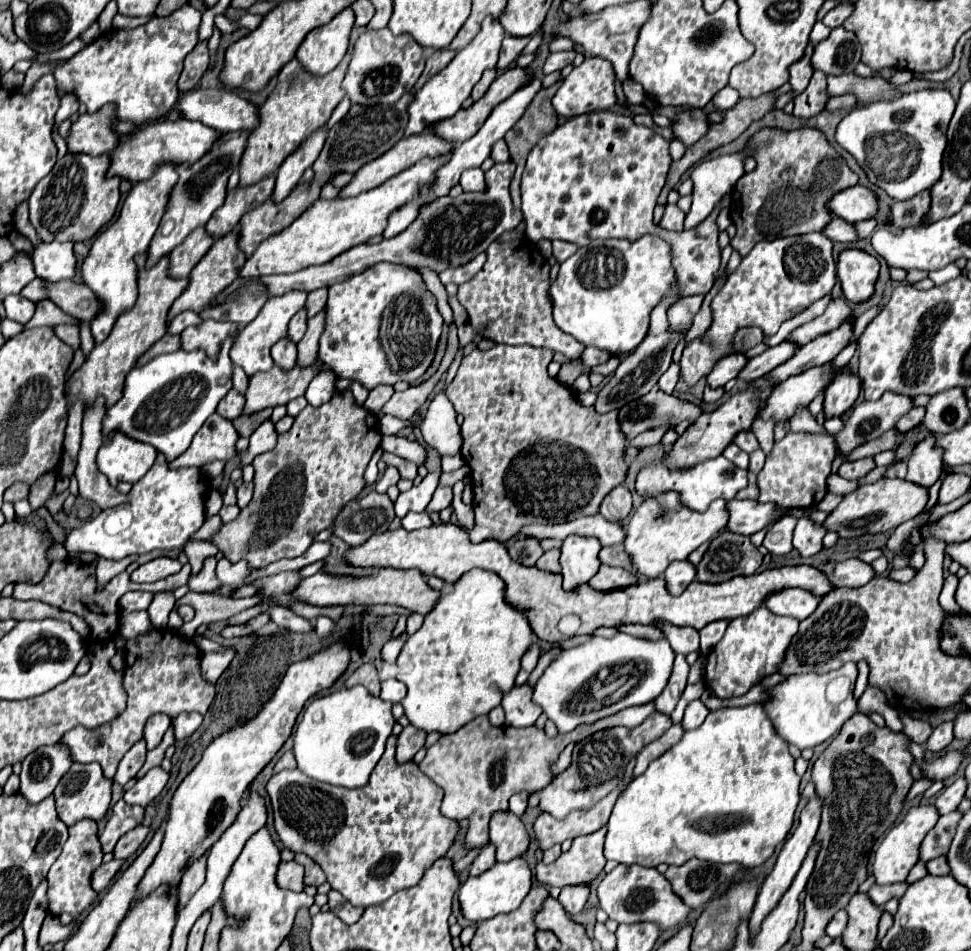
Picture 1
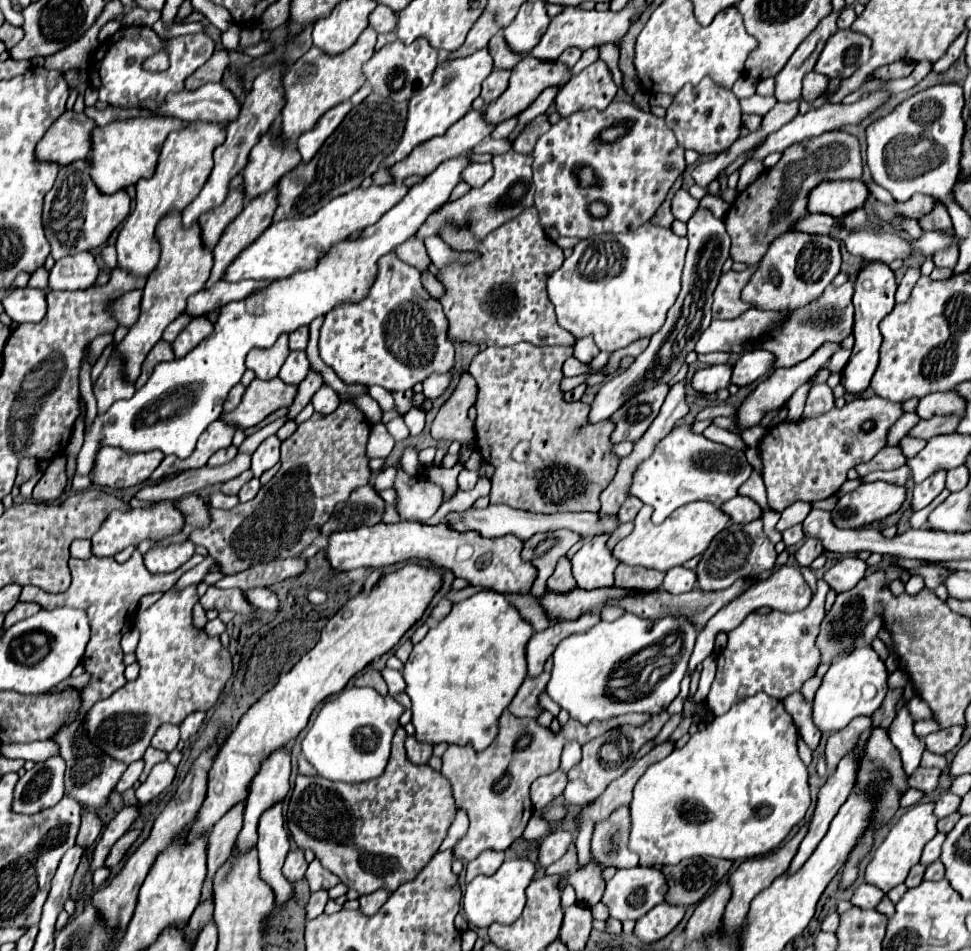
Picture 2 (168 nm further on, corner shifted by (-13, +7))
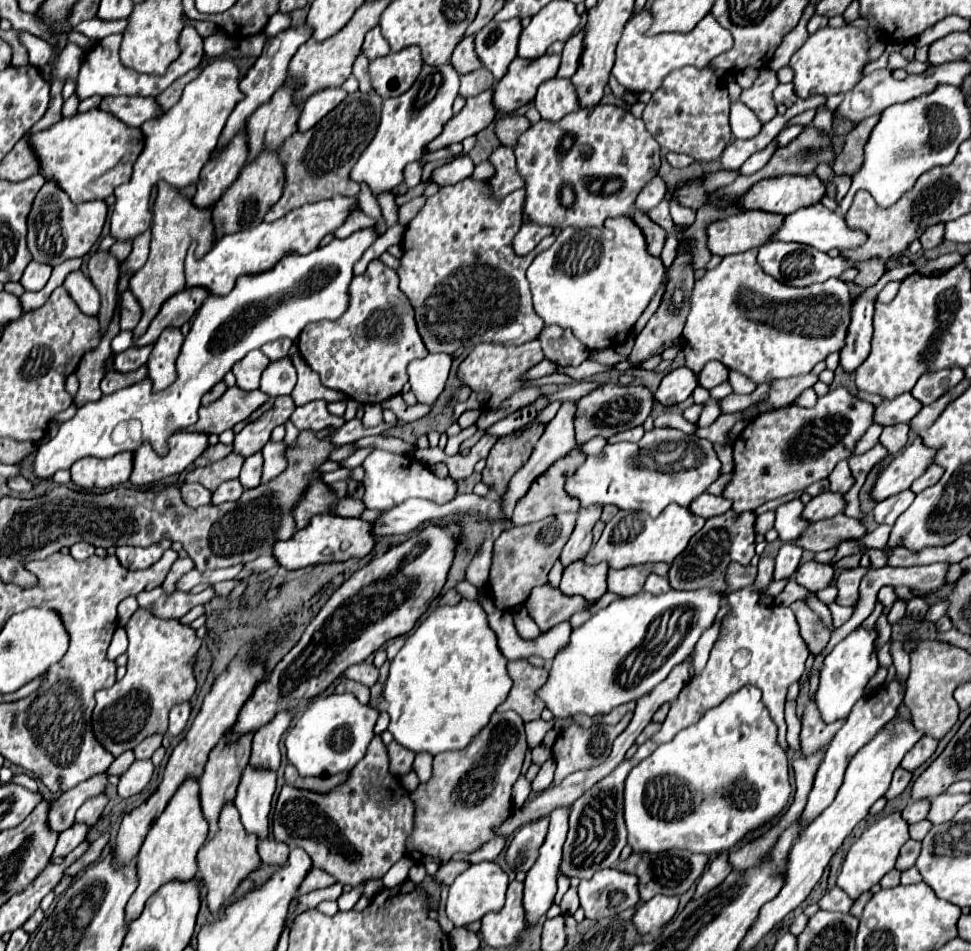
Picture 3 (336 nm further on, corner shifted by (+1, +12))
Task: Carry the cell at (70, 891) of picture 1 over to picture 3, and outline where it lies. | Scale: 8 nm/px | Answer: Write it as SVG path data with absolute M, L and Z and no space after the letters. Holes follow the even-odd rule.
M102 792L98 796L86 800L86 804L82 804L78 808L78 812L76 812L76 822L84 822L84 824L90 824L90 826L96 824L96 820L102 814L102 810L106 808L106 804L108 804L108 798Z

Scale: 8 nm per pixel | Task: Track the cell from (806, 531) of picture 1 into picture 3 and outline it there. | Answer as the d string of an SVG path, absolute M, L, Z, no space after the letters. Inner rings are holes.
M784 544L776 556L776 568L774 568L774 580L790 580L800 564L802 548L796 544Z

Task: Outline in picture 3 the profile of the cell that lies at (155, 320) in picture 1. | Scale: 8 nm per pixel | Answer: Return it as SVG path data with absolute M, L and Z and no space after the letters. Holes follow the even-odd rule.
M164 180L158 182L158 196L156 196L152 212L154 212L154 224L152 224L152 244L150 244L148 262L130 278L130 290L144 308L142 320L134 328L136 338L146 332L152 318L160 312L162 304L176 292L184 290L184 284L186 284L184 258L186 258L188 246L196 240L198 242L196 256L202 256L214 246L214 240L216 240L212 208L208 208L206 212L202 212L200 208L194 208L190 198L184 198L178 188L166 184Z

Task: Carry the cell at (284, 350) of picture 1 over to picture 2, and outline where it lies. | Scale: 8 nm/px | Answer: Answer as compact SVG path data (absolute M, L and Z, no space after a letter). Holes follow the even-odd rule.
M292 351L286 359L286 363L280 369L280 379L290 385L300 385L300 381L306 377L310 369L310 361L306 357L306 351Z

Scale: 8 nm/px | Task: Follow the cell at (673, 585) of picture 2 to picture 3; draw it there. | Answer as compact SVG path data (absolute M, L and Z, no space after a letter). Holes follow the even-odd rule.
M650 574L648 580L646 580L646 584L644 584L644 590L658 596L658 594L668 592L668 590L670 590L670 584L668 584L666 578L662 578L662 576L658 576L658 574Z

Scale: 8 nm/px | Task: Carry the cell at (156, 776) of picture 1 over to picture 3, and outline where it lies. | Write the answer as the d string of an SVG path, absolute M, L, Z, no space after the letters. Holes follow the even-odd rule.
M136 760L132 766L120 776L118 782L118 796L120 798L130 798L138 792L144 790L144 786L150 782L154 772L154 766L150 760Z

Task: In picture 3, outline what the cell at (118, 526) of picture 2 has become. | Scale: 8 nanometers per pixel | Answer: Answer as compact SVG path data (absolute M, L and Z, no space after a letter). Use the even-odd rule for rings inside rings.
M78 542L74 546L70 546L70 556L74 560L86 560L94 554L94 546L90 546L88 542Z

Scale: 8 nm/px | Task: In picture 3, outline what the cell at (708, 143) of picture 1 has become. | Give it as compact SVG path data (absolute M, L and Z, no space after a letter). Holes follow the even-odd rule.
M636 210L632 220L642 226L642 234L646 236L646 250L652 256L660 256L662 248L664 248L664 240L666 240L666 230L662 230L658 224L654 224L642 210Z

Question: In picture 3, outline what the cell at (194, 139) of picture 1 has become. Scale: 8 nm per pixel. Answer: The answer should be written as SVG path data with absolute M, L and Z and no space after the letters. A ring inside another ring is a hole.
M96 108L88 112L76 112L74 116L62 118L60 122L56 122L46 130L30 134L28 144L40 162L40 174L46 180L54 180L70 196L74 204L80 204L90 200L104 200L120 184L126 184L130 180L132 166L144 148L144 134L140 132L140 128L130 128L122 124L122 120L118 120L114 114Z

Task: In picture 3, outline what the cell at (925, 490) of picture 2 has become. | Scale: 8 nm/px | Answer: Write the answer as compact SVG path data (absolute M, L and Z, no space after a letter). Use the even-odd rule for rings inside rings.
M904 490L900 494L896 494L896 496L890 496L890 498L882 500L882 502L878 502L876 508L874 508L874 520L878 524L890 524L892 526L894 520L912 504L914 496L916 496L914 492Z

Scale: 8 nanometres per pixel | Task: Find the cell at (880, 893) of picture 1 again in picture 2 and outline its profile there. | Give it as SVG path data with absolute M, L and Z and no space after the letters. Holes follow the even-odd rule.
M862 883L850 901L852 901L852 905L858 905L862 909L874 909L884 899L884 895L886 893L882 893L882 889L876 889L876 885Z

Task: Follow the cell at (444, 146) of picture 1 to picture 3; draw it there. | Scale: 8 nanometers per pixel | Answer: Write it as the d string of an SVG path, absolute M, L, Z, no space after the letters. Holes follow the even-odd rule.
M488 88L474 98L468 98L466 106L446 124L444 132L428 146L428 152L446 148L454 142L462 142L464 138L484 130L498 114L498 110L492 104L492 96L494 96L494 88Z

